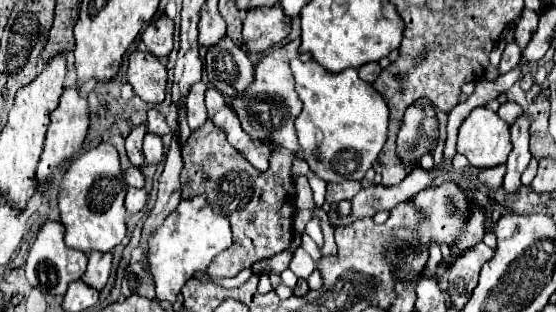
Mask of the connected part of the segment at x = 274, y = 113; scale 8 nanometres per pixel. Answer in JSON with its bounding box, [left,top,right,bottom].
[230,39,312,157]

